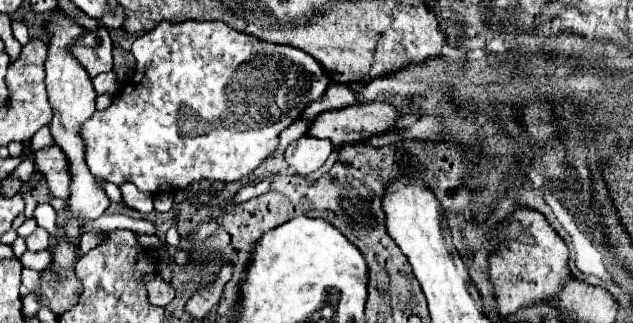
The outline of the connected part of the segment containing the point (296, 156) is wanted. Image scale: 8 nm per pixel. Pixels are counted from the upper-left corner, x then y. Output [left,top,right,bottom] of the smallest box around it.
[285,136,333,176]

